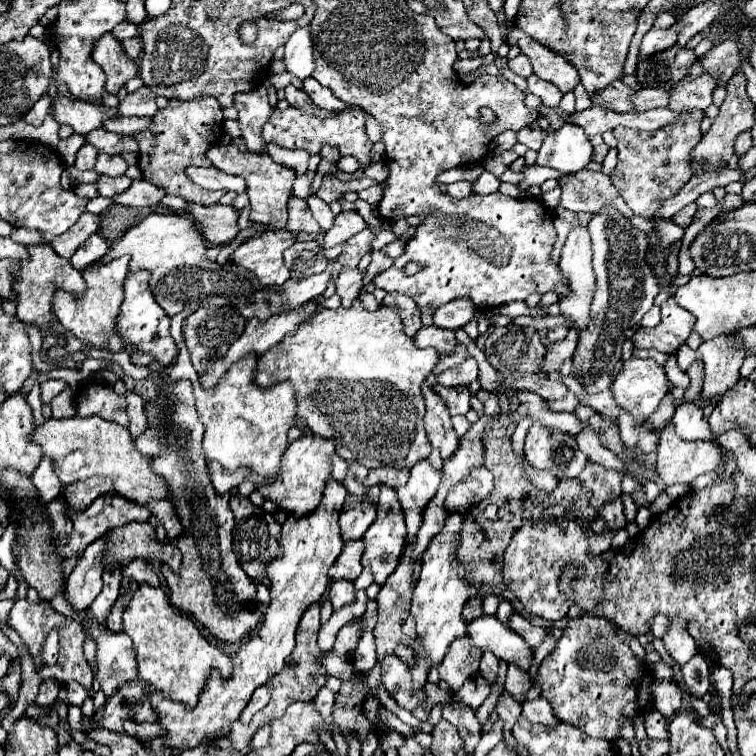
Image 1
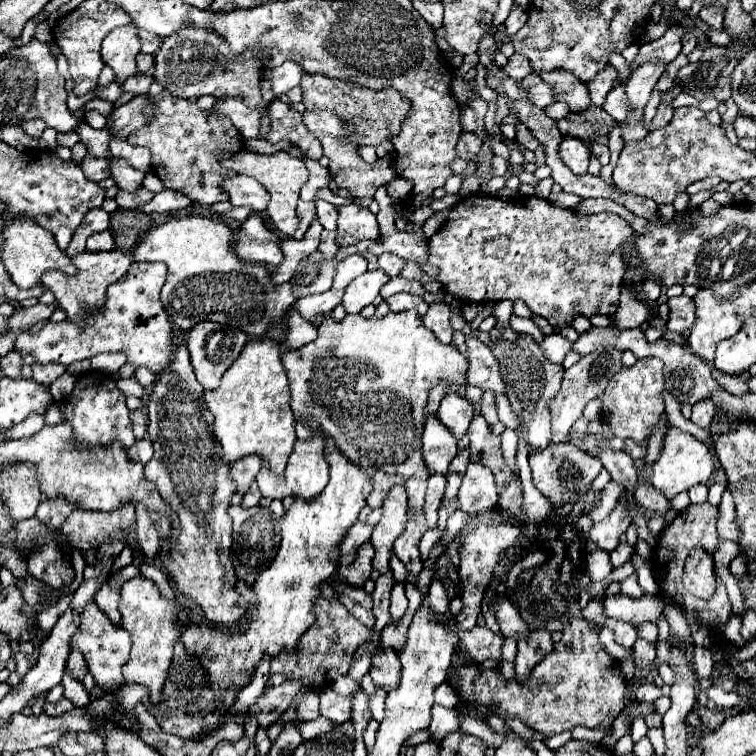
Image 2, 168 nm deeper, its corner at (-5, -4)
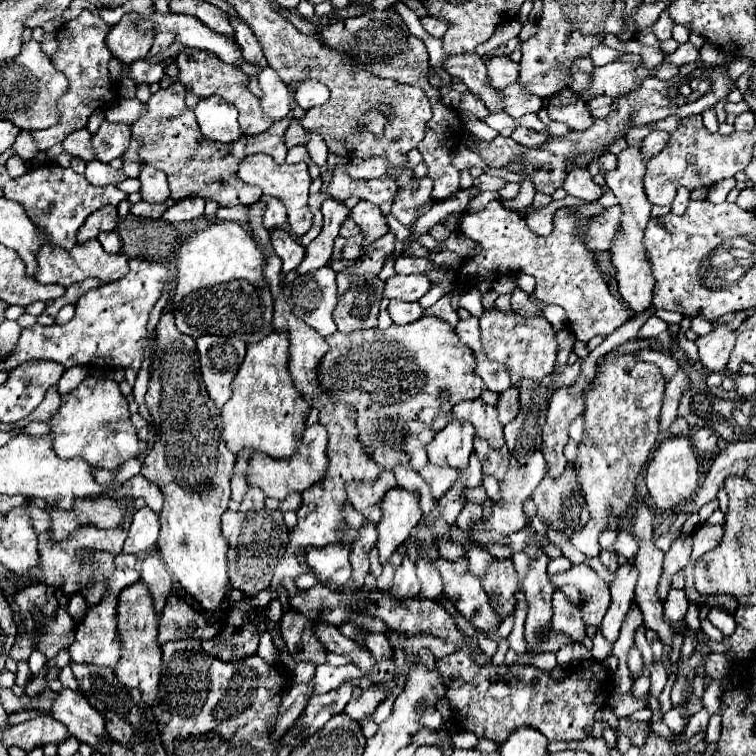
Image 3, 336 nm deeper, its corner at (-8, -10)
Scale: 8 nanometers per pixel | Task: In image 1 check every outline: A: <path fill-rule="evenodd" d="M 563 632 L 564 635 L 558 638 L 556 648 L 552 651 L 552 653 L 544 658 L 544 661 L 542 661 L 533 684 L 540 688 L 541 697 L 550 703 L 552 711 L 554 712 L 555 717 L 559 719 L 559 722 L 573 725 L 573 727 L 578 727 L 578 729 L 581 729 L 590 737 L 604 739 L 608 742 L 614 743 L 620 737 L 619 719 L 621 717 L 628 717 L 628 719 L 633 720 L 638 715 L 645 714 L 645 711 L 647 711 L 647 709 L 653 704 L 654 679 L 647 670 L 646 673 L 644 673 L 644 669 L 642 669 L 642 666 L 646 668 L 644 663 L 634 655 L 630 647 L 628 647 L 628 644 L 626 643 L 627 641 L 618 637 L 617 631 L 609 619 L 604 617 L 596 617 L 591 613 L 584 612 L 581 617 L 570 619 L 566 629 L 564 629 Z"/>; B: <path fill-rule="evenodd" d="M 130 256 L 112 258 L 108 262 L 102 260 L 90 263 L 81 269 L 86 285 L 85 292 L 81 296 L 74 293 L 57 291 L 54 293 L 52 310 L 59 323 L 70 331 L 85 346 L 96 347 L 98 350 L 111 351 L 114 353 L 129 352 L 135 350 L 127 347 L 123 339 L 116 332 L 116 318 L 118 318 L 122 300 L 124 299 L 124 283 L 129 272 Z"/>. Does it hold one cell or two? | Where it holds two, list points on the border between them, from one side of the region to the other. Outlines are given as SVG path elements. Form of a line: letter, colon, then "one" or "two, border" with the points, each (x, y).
A: one
B: one

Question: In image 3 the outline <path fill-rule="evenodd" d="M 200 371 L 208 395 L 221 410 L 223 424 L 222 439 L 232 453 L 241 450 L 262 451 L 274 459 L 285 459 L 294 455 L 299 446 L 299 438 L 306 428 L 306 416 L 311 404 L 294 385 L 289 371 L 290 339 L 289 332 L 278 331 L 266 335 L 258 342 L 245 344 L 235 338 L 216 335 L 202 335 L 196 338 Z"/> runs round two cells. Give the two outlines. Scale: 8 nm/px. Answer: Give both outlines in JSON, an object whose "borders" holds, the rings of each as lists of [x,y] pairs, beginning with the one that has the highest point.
{"borders":[[[[278,330],[258,342],[247,344],[246,356],[231,383],[232,397],[221,409],[222,439],[232,453],[237,454],[241,450],[250,449],[262,451],[274,459],[285,459],[294,455],[298,449],[299,438],[306,428],[304,424],[311,404],[307,398],[303,398],[292,380],[289,371],[290,344],[289,332]]],[[[202,335],[196,338],[200,371],[208,395],[218,410],[232,397],[231,383],[246,356],[247,344],[235,338]]]]}

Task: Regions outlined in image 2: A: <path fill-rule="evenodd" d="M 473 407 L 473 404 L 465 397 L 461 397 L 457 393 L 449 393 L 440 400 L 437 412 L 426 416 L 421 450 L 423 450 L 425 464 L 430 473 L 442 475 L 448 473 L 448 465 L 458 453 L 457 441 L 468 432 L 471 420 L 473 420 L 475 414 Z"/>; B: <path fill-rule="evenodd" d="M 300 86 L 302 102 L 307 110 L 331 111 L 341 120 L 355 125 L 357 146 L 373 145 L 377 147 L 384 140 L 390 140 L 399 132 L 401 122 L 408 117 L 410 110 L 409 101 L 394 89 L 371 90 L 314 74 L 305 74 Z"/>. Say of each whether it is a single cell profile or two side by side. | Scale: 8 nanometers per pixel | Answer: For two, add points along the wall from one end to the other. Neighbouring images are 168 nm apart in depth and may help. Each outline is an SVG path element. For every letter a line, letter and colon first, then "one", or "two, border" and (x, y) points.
A: two, border (436, 413), (436, 416), (450, 428), (457, 440)
B: one

